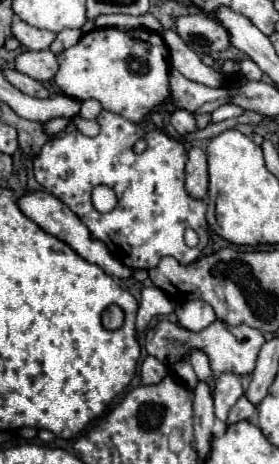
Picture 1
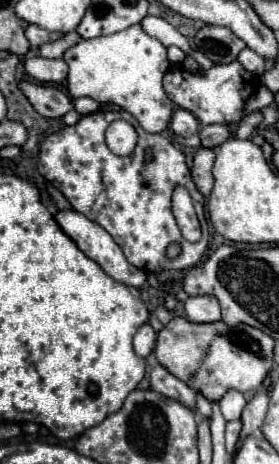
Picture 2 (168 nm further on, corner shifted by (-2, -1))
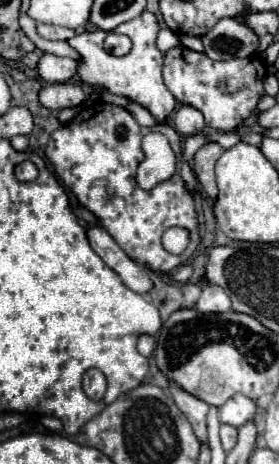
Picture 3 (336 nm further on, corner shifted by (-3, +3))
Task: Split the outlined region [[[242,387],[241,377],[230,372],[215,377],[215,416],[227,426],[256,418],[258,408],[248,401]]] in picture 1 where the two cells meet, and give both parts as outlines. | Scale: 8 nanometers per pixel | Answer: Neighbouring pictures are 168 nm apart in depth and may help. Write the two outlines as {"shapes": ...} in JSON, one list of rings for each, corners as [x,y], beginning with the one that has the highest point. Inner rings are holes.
{"shapes":[[[[226,372],[215,377],[215,396],[213,397],[215,416],[220,421],[225,422],[230,409],[234,407],[236,401],[245,395],[242,389],[241,377]]],[[[242,395],[242,397],[236,401],[234,407],[230,409],[225,424],[229,426],[235,425],[240,421],[252,422],[252,420],[256,418],[257,409],[257,406],[254,406],[252,402],[248,401],[245,395]]]]}

